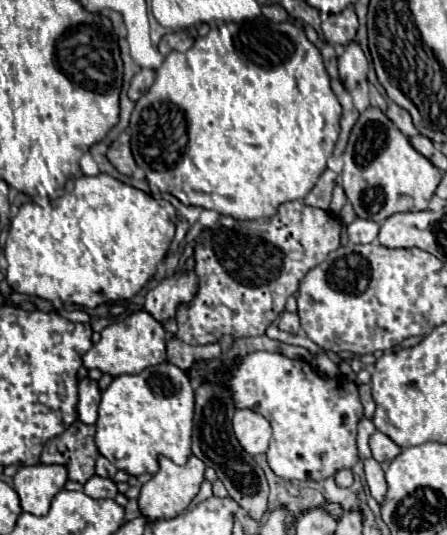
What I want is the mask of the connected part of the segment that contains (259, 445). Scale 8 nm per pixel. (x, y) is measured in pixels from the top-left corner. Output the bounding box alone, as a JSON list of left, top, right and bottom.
[232,409,272,455]

